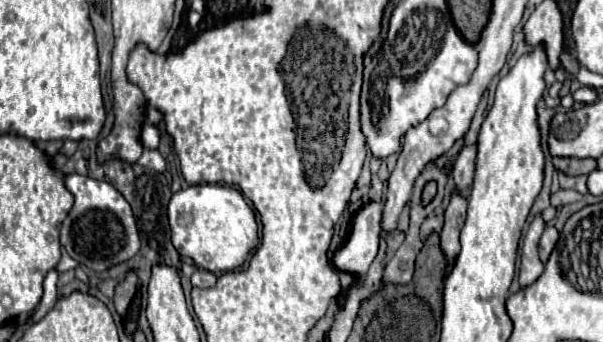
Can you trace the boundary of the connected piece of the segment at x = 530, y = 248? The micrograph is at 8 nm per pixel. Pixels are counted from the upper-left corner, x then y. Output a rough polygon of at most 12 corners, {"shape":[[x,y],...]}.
{"shape":[[541,215],[533,219],[523,239],[519,285],[537,281],[543,263],[537,257],[545,229]]}

